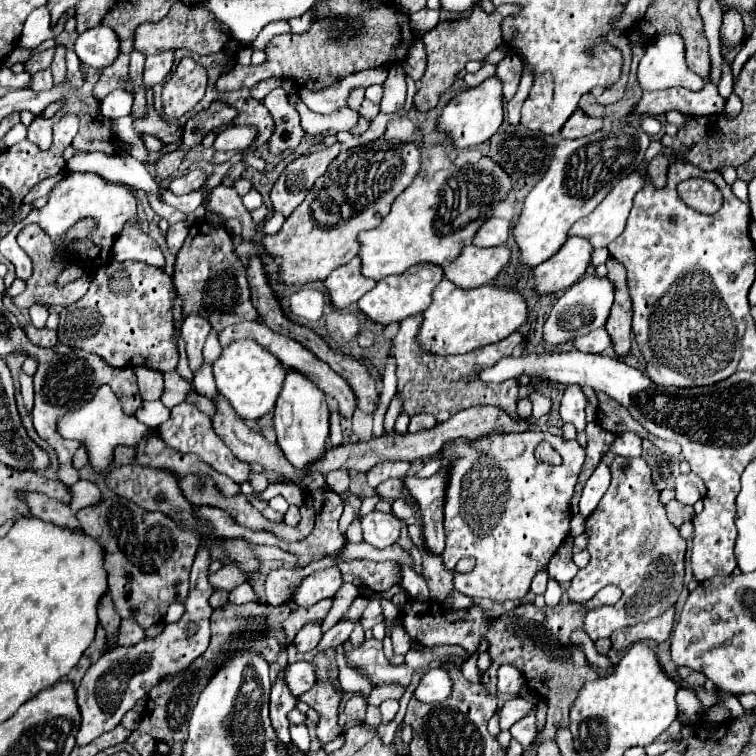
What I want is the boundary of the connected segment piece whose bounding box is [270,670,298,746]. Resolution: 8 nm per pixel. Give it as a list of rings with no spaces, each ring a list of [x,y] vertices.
[[[282,670],[278,672],[278,678],[272,686],[272,696],[270,696],[270,720],[272,720],[272,726],[276,730],[276,736],[278,736],[278,742],[282,746],[290,746],[290,732],[288,732],[288,718],[286,714],[296,706],[298,698],[292,698],[292,694],[288,694],[288,688],[284,686],[284,682],[280,682],[280,674]]]

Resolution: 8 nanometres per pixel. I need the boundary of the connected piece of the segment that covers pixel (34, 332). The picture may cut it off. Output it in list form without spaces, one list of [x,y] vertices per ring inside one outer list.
[[[28,324],[24,330],[26,330],[26,336],[28,336],[28,340],[30,340],[32,344],[36,344],[36,346],[52,348],[52,346],[56,346],[56,342],[58,342],[56,330],[46,330],[46,328],[38,330],[38,328],[34,328],[32,324]]]

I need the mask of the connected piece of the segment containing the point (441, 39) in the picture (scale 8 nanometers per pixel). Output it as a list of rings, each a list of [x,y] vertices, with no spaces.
[[[504,5],[496,8],[492,14],[486,14],[476,6],[468,20],[462,18],[462,20],[452,20],[452,22],[440,22],[434,30],[426,32],[422,36],[422,40],[424,40],[426,52],[428,52],[428,63],[424,76],[419,81],[418,91],[414,96],[416,108],[420,112],[432,110],[438,104],[438,96],[454,84],[456,74],[464,68],[466,62],[470,62],[470,60],[482,62],[492,50],[496,50],[500,44],[504,44],[500,24],[506,16],[516,15],[520,10],[518,5]]]

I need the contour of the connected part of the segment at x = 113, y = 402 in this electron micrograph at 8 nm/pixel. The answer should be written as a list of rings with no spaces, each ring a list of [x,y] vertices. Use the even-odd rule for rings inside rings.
[[[100,386],[96,390],[96,394],[92,396],[92,400],[88,400],[82,408],[66,412],[60,420],[58,420],[58,434],[66,440],[78,440],[86,452],[88,452],[88,460],[94,472],[104,474],[108,470],[108,466],[114,460],[114,450],[118,446],[136,446],[144,434],[148,432],[148,428],[136,420],[136,416],[126,414],[122,410],[122,404],[118,400],[118,396],[112,392],[110,386]]]

